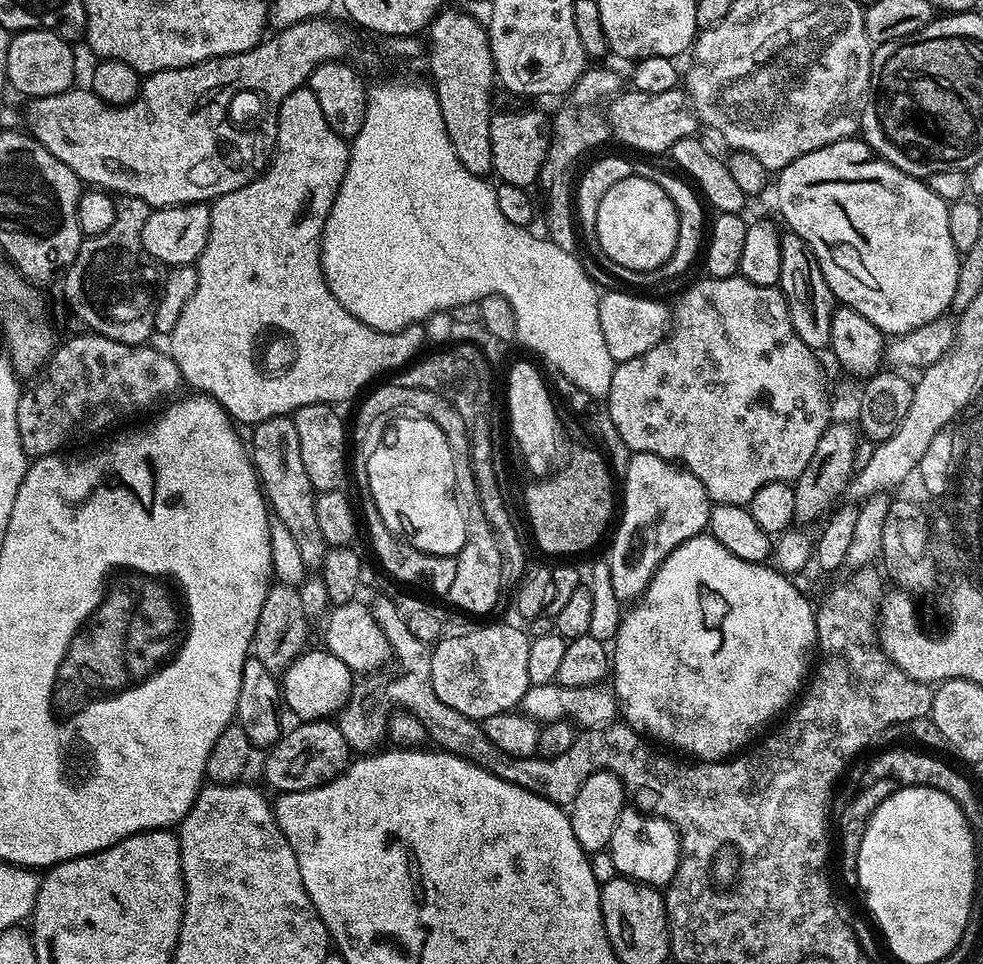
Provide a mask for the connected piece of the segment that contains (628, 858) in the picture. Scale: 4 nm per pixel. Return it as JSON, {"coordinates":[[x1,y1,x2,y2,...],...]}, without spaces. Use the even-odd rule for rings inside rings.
{"coordinates":[[628,806,622,814,618,814,618,823,614,825,614,834,610,838,607,851,614,858,614,866,621,877,629,880,637,880,640,884,650,884,660,890,668,885,674,878,674,874,680,865,680,836,676,833,676,827,657,816,645,816,643,812,637,812,635,808]]}

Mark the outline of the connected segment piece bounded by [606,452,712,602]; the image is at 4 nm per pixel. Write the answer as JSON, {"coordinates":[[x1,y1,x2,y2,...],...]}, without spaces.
{"coordinates":[[631,453,622,480,622,511,615,525,612,553,606,557,606,563,612,571,614,594,618,594,621,602,632,602,644,591,662,561,679,544,707,529,712,504,702,482,689,468,664,460,658,454]]}

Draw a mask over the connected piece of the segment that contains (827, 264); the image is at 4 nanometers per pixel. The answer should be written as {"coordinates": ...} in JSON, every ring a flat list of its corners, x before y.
{"coordinates":[[860,138,839,140,822,146,810,154,802,154,802,158,794,158,794,162,779,169,777,176,780,177,777,180,775,177,774,180,774,186,776,182,776,204,780,207,785,222,788,223,787,227,794,234,801,236,810,246,810,250,816,255,818,266,830,286,832,295,843,307,858,310,858,314,862,314,862,318,870,318,870,322,874,322,874,326,878,326,880,332,889,337,897,336,897,338,903,338,908,333,918,330,919,327,939,321,944,316,943,312,945,314,949,311,951,298,953,298,955,286,958,284,962,256,954,246,954,238,950,238,949,201,938,198,938,194,934,194,934,190,930,190,923,179,908,176,890,162,880,159]]}

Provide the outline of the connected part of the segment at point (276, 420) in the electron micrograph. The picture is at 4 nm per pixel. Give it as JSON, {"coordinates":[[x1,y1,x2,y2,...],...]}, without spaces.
{"coordinates":[[292,416,266,418,251,429,250,455,256,474,260,477,260,487,264,489,264,499,268,502,271,515,290,530,298,551,302,553,305,569,319,570,324,565,328,553,328,544,322,538,322,529,318,527,316,497,318,495,306,475,306,466,302,463,302,449,298,447,298,426,294,426]]}

